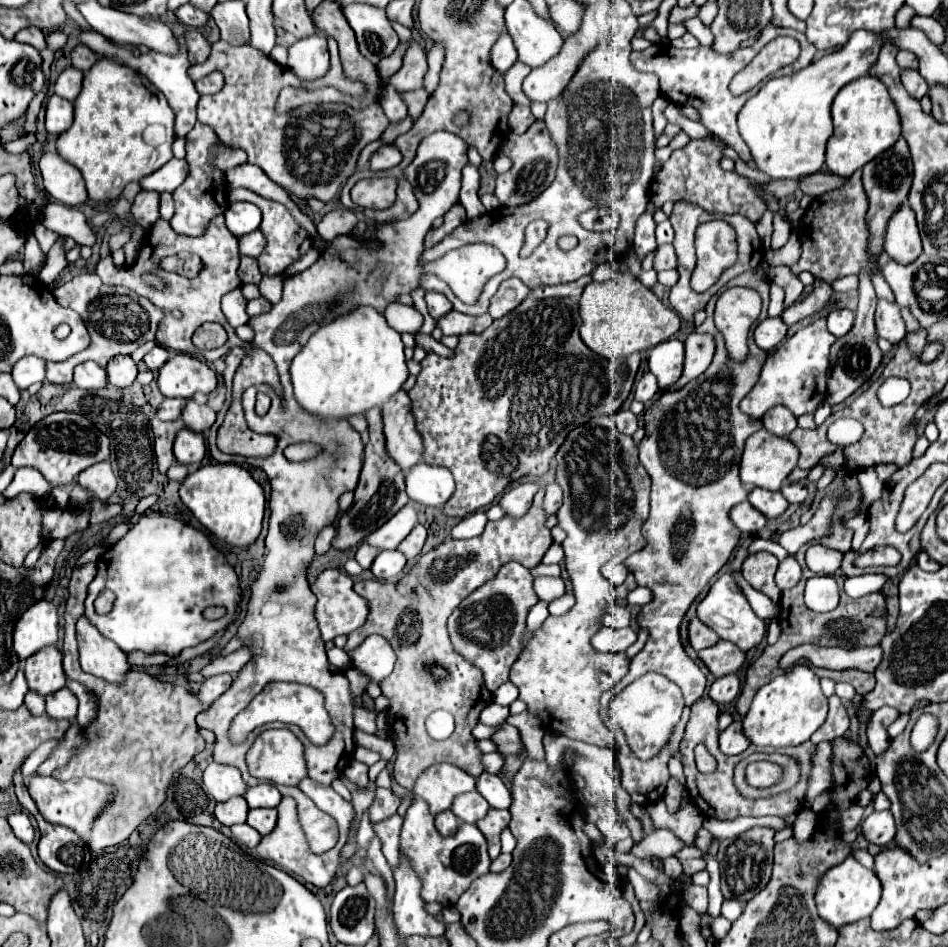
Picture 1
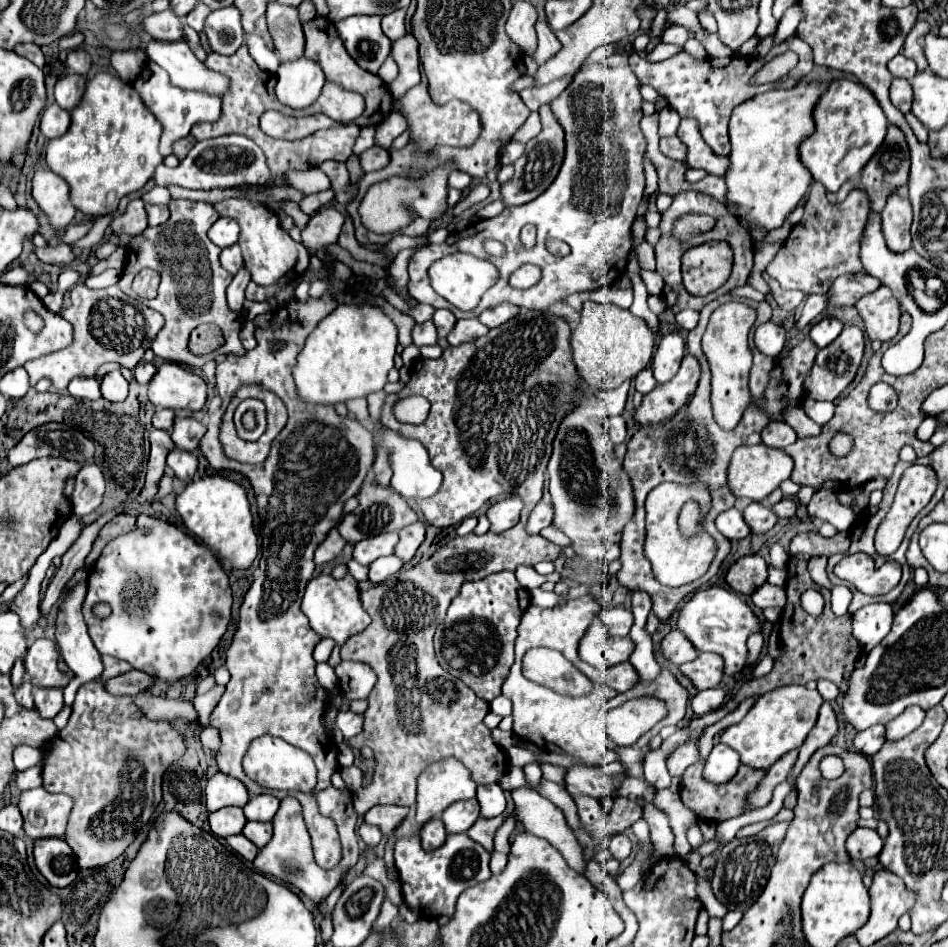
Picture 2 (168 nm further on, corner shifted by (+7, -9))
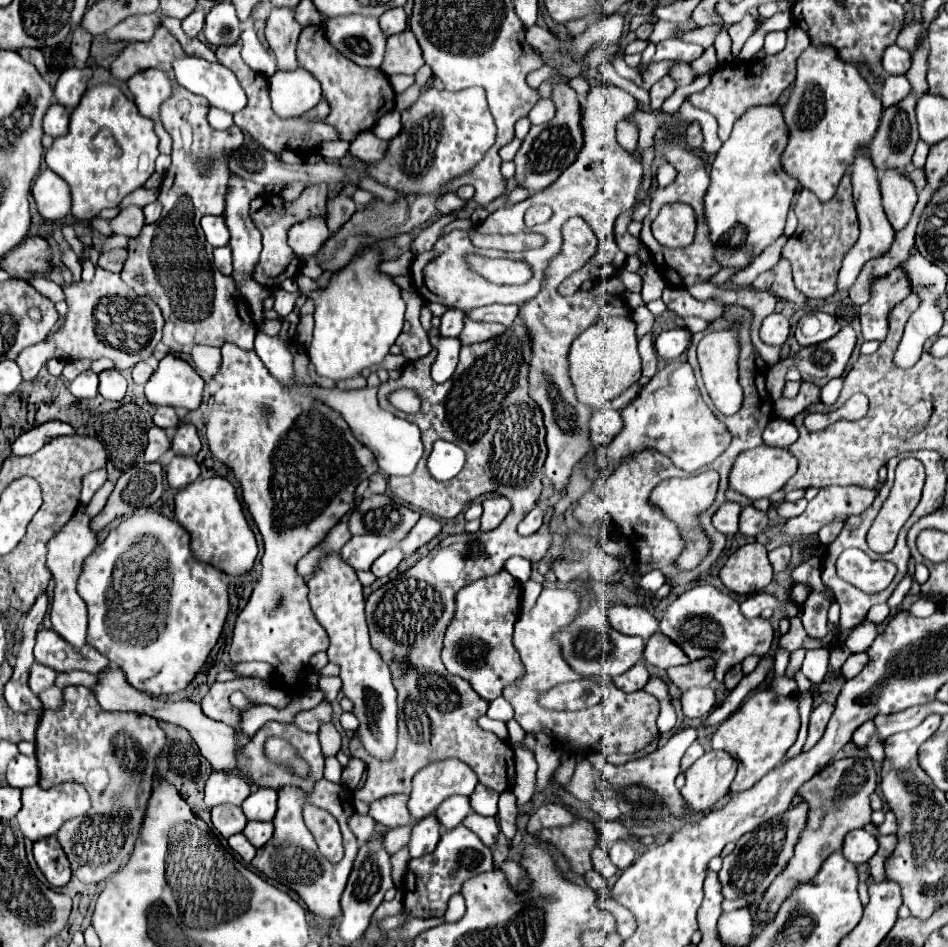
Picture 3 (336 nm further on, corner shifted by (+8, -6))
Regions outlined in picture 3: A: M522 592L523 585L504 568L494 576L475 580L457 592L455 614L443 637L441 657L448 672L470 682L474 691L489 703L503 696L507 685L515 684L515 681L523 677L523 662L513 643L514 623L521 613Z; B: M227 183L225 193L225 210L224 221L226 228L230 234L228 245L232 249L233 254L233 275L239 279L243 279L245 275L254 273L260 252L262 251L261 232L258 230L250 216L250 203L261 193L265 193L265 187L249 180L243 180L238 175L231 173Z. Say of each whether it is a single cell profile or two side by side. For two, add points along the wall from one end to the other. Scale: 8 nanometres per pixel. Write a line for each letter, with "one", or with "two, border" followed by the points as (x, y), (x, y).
A: one
B: one

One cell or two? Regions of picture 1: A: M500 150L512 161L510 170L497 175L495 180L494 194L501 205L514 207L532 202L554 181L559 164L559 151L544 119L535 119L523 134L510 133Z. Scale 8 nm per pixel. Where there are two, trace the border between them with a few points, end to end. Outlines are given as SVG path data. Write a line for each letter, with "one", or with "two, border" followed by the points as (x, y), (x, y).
A: one

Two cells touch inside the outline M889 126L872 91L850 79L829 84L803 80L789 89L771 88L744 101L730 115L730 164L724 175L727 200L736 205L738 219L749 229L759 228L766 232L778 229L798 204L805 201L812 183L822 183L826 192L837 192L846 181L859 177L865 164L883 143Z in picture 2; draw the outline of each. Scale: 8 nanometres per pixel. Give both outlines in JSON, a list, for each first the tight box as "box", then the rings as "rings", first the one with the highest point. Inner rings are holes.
[{"box":[800,79,890,192],"rings":[[[850,79],[829,82],[816,103],[814,133],[800,143],[801,161],[814,182],[822,183],[826,192],[837,192],[848,180],[859,177],[879,146],[890,124],[879,102],[864,85]]]},{"box":[724,80,827,229],"rings":[[[803,80],[789,89],[771,88],[732,111],[728,123],[730,164],[724,175],[727,200],[736,205],[738,219],[749,229],[778,229],[810,192],[814,180],[801,161],[799,149],[800,143],[814,133],[816,103],[827,88],[827,83]]]}]

